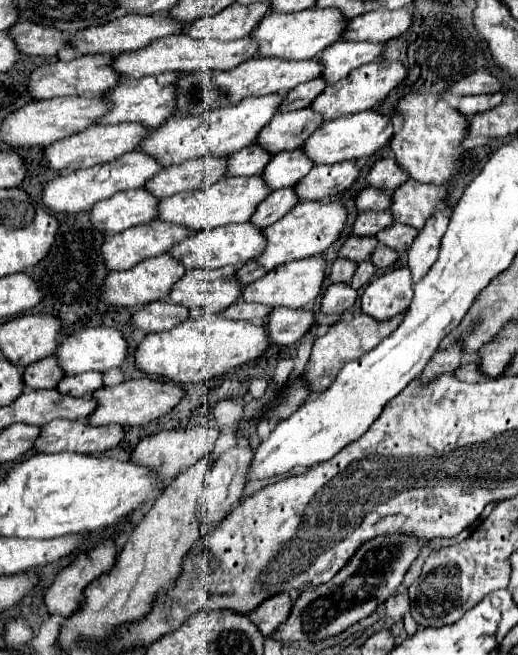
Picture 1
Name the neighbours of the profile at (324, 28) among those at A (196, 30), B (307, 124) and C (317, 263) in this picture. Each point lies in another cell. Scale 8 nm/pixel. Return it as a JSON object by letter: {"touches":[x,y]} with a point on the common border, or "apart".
{"A":{"touches":[259,22]},"B":"apart","C":"apart"}

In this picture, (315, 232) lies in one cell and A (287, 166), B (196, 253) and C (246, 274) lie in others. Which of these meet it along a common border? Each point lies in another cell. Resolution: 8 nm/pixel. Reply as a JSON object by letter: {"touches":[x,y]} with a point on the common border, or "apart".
{"A":"apart","B":{"touches":[265,244]},"C":{"touches":[261,265]}}

